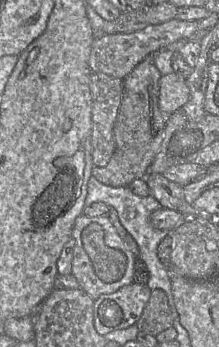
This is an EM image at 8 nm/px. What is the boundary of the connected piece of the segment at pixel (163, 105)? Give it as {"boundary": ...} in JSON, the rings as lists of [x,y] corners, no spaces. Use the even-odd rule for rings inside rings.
{"boundary":[[[175,72],[161,76],[158,106],[164,115],[179,111],[188,102],[190,89],[186,79]]]}

